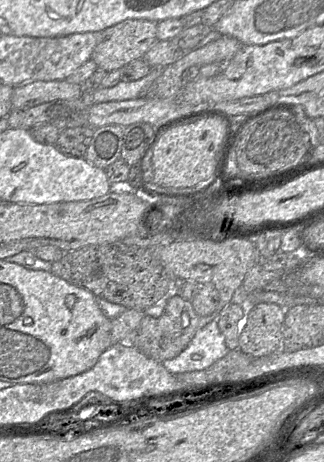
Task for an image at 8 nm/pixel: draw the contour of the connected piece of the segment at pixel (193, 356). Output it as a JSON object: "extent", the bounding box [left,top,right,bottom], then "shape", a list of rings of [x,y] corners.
{"extent":[163,315,228,373],"shape":[[[216,315],[195,334],[179,355],[163,362],[171,373],[202,370],[223,358],[228,351],[224,335],[218,327]]]}

